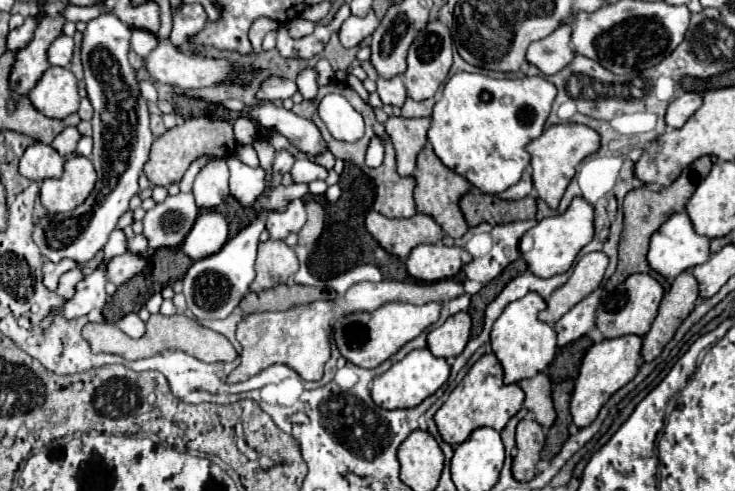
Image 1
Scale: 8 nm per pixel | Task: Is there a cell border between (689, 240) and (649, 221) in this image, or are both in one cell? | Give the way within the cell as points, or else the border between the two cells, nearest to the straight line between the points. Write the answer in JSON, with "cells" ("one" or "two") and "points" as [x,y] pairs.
{"cells":"two","points":[[652,270],[647,261],[651,235],[673,213],[680,213],[686,210]]}

